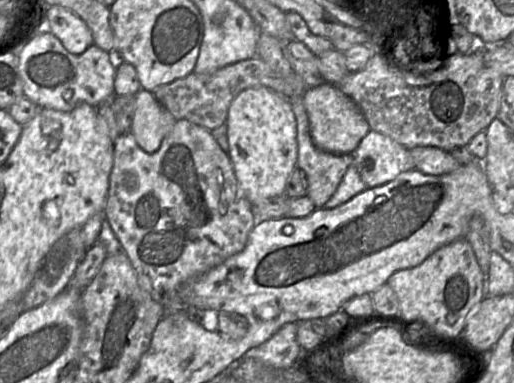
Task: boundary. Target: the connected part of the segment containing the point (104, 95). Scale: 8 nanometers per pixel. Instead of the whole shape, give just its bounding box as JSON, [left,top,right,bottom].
[18,30,123,112]

